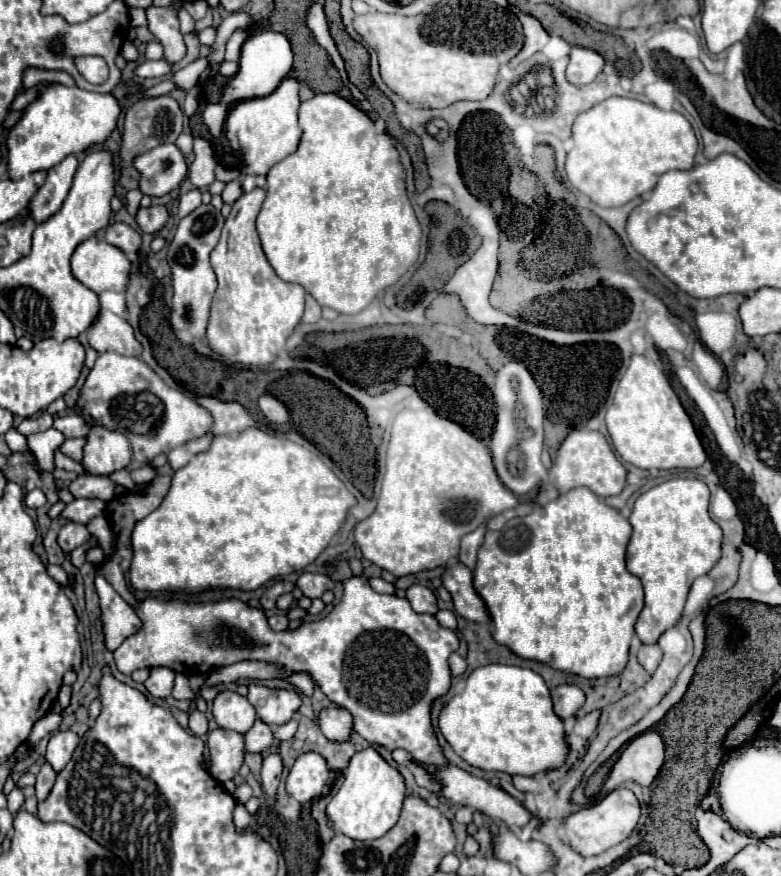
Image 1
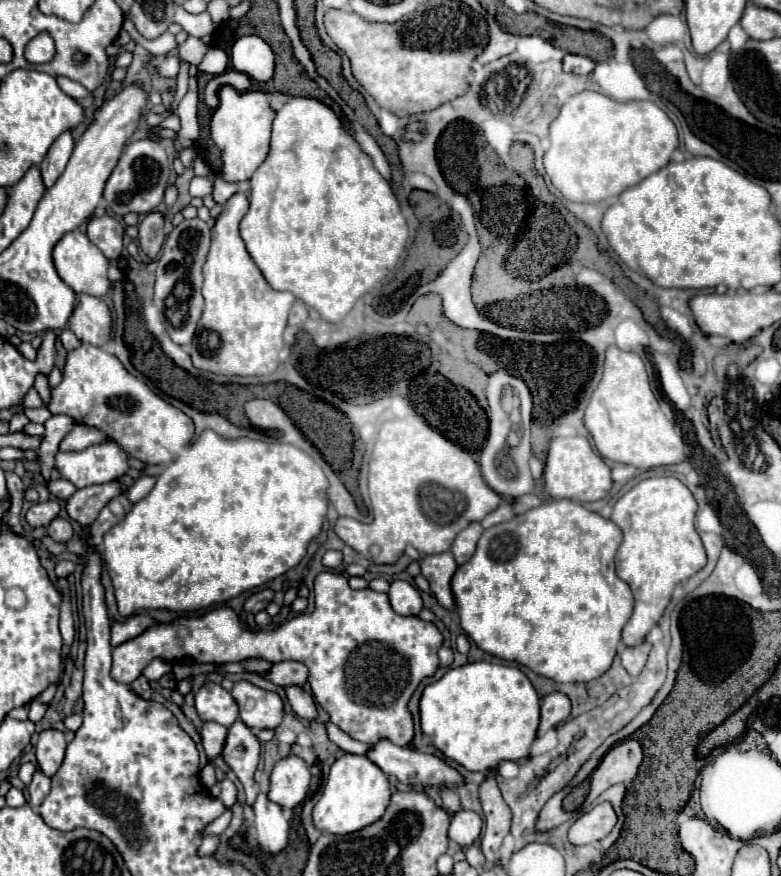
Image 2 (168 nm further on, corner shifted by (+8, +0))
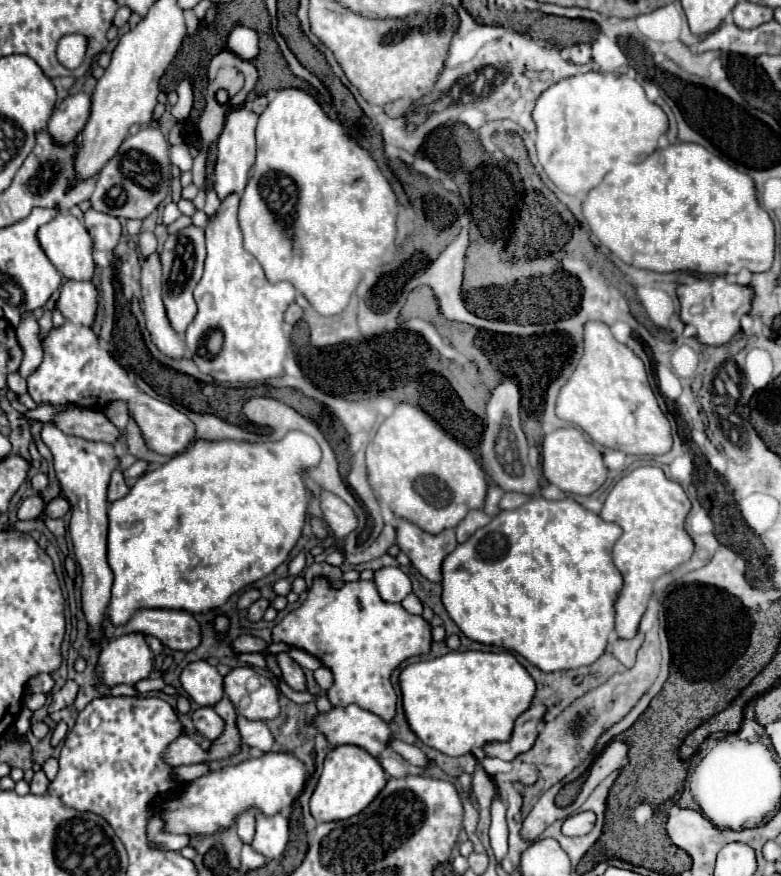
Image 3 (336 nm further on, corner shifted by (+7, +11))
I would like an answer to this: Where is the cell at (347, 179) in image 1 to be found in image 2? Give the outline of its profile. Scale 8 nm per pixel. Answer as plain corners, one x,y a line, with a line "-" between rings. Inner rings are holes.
299,96
275,114
269,154
251,178
249,212
239,224
239,234
271,288
295,294
327,322
341,322
353,304
395,268
409,228
389,182
343,130
337,114
315,98

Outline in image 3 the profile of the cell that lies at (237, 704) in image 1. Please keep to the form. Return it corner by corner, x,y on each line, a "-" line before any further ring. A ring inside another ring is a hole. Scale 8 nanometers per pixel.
194,661
182,671
182,687
198,705
216,705
224,697
224,677
206,661

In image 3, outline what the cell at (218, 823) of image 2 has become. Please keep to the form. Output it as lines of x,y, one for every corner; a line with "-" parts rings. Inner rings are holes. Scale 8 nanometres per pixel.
157,816
152,817
147,825
148,843
166,850
181,850
189,844
188,835
174,835
164,832
164,821

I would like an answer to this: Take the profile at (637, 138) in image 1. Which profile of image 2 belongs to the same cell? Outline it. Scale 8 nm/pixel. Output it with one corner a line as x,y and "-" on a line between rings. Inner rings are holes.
591,90
575,94
559,108
557,118
549,124
549,140
551,146
543,156
545,172
551,178
551,184
561,192
561,196
571,202
599,202
619,196
623,188
639,184
651,172
657,172
659,168
663,168
663,164
669,164
671,154
679,144
675,124
651,100
617,102

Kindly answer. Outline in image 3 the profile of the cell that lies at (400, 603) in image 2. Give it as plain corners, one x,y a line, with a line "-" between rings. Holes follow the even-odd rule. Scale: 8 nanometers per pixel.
398,567
378,569
374,575
374,583
378,587
380,597
390,603
402,603
404,597
412,591
412,583
408,575

